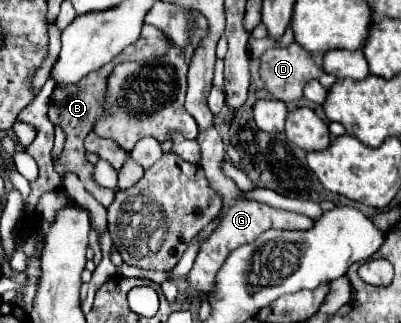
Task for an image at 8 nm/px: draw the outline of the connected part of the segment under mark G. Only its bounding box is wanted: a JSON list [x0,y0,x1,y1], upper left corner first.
[187,129,315,291]

